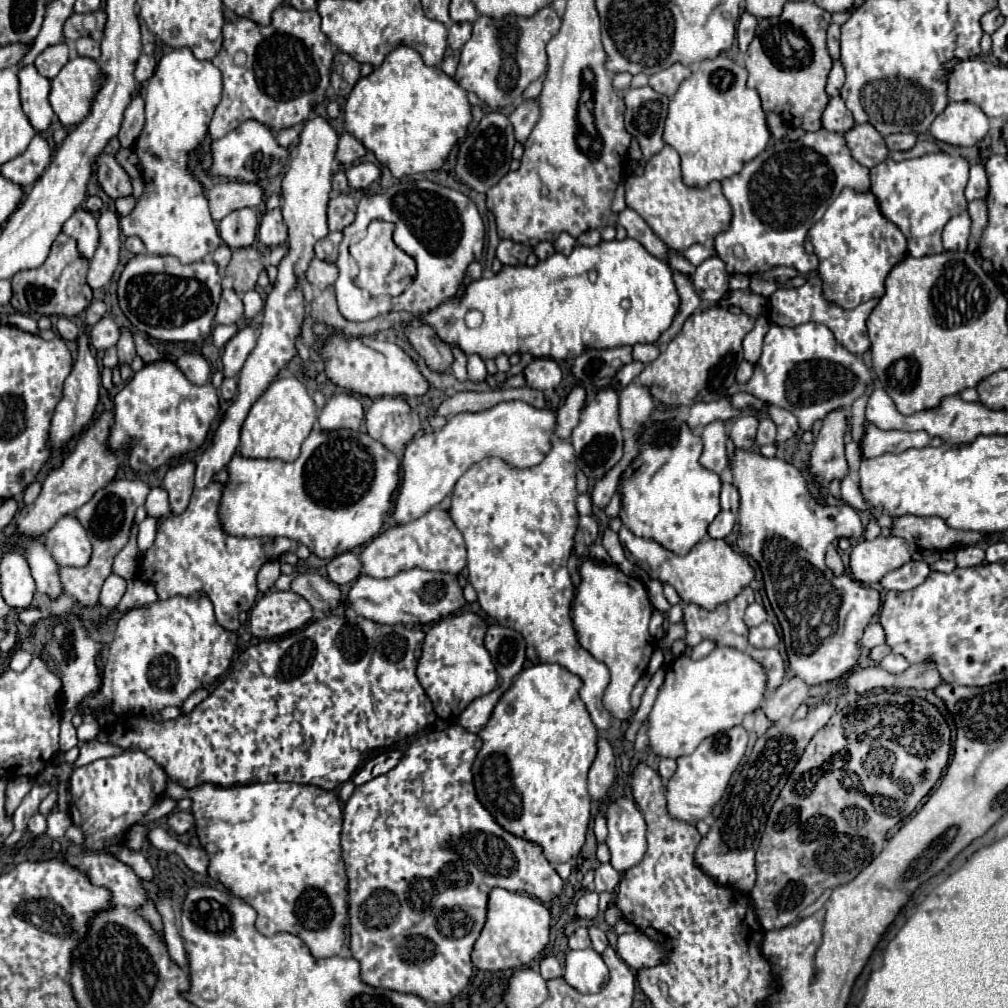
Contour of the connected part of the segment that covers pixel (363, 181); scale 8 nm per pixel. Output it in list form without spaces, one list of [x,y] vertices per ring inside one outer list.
[[[360,162],[360,164],[354,164],[346,170],[346,178],[348,178],[348,184],[354,188],[354,190],[364,190],[368,188],[374,180],[380,178],[380,168],[372,162]]]

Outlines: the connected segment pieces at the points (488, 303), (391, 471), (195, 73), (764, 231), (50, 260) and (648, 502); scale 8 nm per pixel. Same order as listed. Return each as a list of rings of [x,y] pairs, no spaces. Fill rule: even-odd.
[[[626,238],[626,240],[600,242],[598,246],[576,246],[570,256],[564,256],[564,254],[558,254],[558,252],[556,252],[556,254],[552,254],[550,258],[538,262],[536,266],[526,266],[526,264],[524,264],[524,266],[502,266],[502,270],[500,270],[498,274],[494,274],[494,276],[490,276],[490,278],[478,278],[478,280],[466,284],[462,298],[452,296],[450,300],[442,302],[438,308],[434,308],[434,310],[418,316],[414,322],[420,324],[420,326],[426,324],[426,326],[434,328],[436,336],[438,336],[442,342],[446,342],[446,344],[452,346],[452,348],[462,350],[466,356],[478,354],[482,360],[494,360],[494,358],[498,358],[500,354],[512,356],[512,354],[526,354],[526,352],[528,352],[532,358],[550,358],[550,360],[560,362],[560,360],[574,360],[576,356],[580,356],[580,354],[582,354],[584,350],[588,350],[588,348],[600,350],[600,348],[618,348],[618,346],[634,346],[634,344],[652,344],[652,342],[656,342],[656,340],[660,338],[660,334],[662,334],[664,330],[670,328],[672,318],[674,318],[674,314],[676,314],[676,310],[678,310],[678,304],[680,304],[680,298],[678,298],[678,292],[676,292],[676,286],[674,286],[674,280],[672,280],[672,270],[670,270],[670,266],[668,266],[664,260],[658,260],[658,258],[650,256],[650,254],[646,252],[646,248],[642,248],[642,244],[638,244],[638,240]],[[470,310],[480,310],[480,312],[484,314],[482,326],[478,326],[478,328],[468,328],[468,326],[466,326],[464,316],[466,316],[466,312],[470,312]],[[450,318],[454,320],[454,324],[448,324],[448,326],[446,326],[446,320],[450,320]]]
[[[314,428],[302,444],[302,454],[294,462],[252,460],[234,454],[228,462],[228,482],[224,484],[218,518],[222,530],[230,536],[262,538],[286,536],[310,548],[318,558],[334,558],[374,538],[384,516],[392,508],[392,494],[400,482],[400,460],[378,440],[356,430],[320,430]]]
[[[176,48],[162,56],[162,60],[156,66],[154,76],[148,80],[146,86],[146,122],[144,128],[134,142],[134,152],[138,154],[138,160],[142,164],[142,176],[146,190],[142,198],[138,198],[136,208],[120,220],[120,230],[124,236],[138,236],[150,254],[158,256],[176,256],[182,264],[204,260],[210,252],[214,252],[220,246],[220,234],[218,228],[210,216],[208,200],[204,194],[204,188],[200,180],[194,176],[192,166],[198,162],[198,156],[194,150],[204,142],[208,134],[208,122],[212,120],[214,108],[218,106],[222,96],[222,76],[218,68],[208,60],[198,60],[190,48]]]
[[[820,128],[818,132],[806,132],[788,150],[788,156],[790,162],[776,162],[776,148],[766,148],[750,164],[746,164],[742,172],[722,182],[724,196],[732,204],[734,216],[732,216],[730,230],[714,238],[714,248],[716,254],[726,262],[728,274],[758,274],[758,272],[772,270],[776,266],[792,266],[802,274],[814,272],[818,268],[818,258],[814,254],[806,254],[804,250],[804,238],[808,230],[824,216],[826,208],[838,198],[838,194],[844,188],[852,188],[856,192],[870,190],[870,176],[868,176],[870,170],[858,164],[850,156],[850,150],[840,134],[828,132],[826,128]],[[736,248],[742,248],[744,256],[738,256]]]
[[[60,232],[52,244],[46,262],[34,270],[22,270],[12,278],[12,306],[28,316],[76,316],[92,302],[92,290],[86,282],[88,262],[78,254],[76,240]]]
[[[668,418],[662,422],[644,424],[640,430],[638,448],[640,448],[638,456],[620,476],[618,490],[622,494],[622,504],[618,516],[622,524],[636,536],[646,536],[650,540],[656,540],[670,552],[682,556],[690,552],[690,548],[706,536],[708,524],[720,512],[720,478],[718,474],[706,470],[698,462],[702,454],[702,438],[694,434],[682,418]]]

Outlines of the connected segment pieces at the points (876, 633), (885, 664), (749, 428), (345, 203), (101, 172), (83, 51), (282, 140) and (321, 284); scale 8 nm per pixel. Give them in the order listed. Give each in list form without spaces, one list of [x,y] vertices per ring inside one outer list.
[[[872,622],[872,624],[868,624],[868,628],[864,630],[862,646],[864,646],[864,648],[874,648],[874,646],[878,646],[878,644],[884,644],[884,640],[886,640],[884,628],[882,628],[878,622]]]
[[[888,654],[888,656],[880,662],[880,666],[882,666],[884,670],[892,672],[892,674],[898,674],[898,672],[904,672],[910,664],[908,664],[908,660],[906,660],[904,656],[900,656],[900,654]]]
[[[742,416],[734,422],[730,430],[730,440],[738,450],[750,450],[756,440],[756,428],[758,428],[758,420],[754,416]]]
[[[340,194],[328,202],[328,228],[344,230],[354,222],[356,216],[356,200],[348,194]]]
[[[100,154],[96,160],[96,176],[100,186],[104,188],[104,192],[110,198],[122,198],[122,196],[130,196],[132,194],[132,184],[128,174],[124,172],[124,168],[116,162],[114,156],[110,154]]]
[[[90,36],[78,38],[78,40],[76,40],[76,50],[78,50],[80,56],[92,58],[92,60],[98,60],[98,58],[100,58],[100,42],[92,40]]]
[[[286,128],[282,132],[276,132],[276,142],[284,148],[290,148],[298,138],[298,128]]]
[[[314,258],[306,270],[306,280],[318,290],[324,290],[326,286],[330,286],[336,280],[336,276],[338,276],[336,264],[330,264],[318,258]]]

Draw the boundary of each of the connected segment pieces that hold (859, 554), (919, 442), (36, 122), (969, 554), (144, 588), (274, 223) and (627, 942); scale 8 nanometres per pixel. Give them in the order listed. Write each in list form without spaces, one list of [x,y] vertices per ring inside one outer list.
[[[878,536],[874,540],[864,540],[852,548],[850,570],[852,576],[862,584],[876,584],[888,572],[910,562],[910,550],[906,540],[898,536]]]
[[[866,424],[864,438],[860,442],[864,458],[876,458],[886,452],[904,452],[908,448],[924,448],[930,444],[928,432],[900,432],[900,430],[880,430]]]
[[[34,66],[22,68],[18,72],[18,78],[20,78],[20,98],[24,114],[28,116],[36,132],[46,132],[54,118],[54,110],[48,102],[50,80],[40,76]]]
[[[964,546],[956,550],[956,566],[958,568],[968,568],[968,566],[978,566],[984,560],[984,550],[978,546]]]
[[[132,578],[132,580],[128,580],[128,590],[122,596],[122,600],[118,602],[116,610],[126,612],[132,606],[142,608],[142,606],[152,604],[156,600],[158,600],[158,594],[156,594],[156,590],[154,590],[154,586],[150,582],[142,582],[140,578]]]
[[[278,208],[264,214],[258,230],[258,240],[266,246],[278,246],[288,240],[288,226],[284,224],[282,212]]]
[[[642,932],[620,934],[618,936],[618,954],[634,970],[640,970],[640,964],[656,966],[656,964],[664,962],[662,946],[658,942],[654,942],[654,940],[650,940]]]

